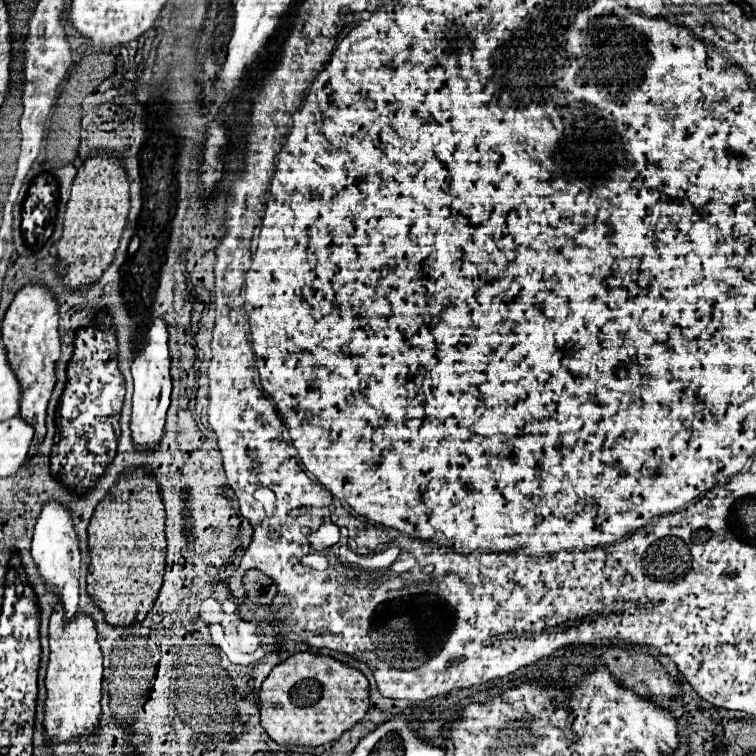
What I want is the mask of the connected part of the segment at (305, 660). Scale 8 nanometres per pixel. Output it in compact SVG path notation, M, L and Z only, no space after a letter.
M295 653L269 673L259 689L261 727L279 745L319 747L339 739L369 707L369 681L357 669L327 655Z

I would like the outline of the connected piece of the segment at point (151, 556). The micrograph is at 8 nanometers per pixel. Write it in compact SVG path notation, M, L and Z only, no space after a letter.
M143 469L129 471L119 477L119 483L99 503L89 523L89 555L91 565L87 573L87 593L95 605L105 613L105 623L113 627L131 627L141 623L151 611L165 571L165 507L159 497L159 487Z

